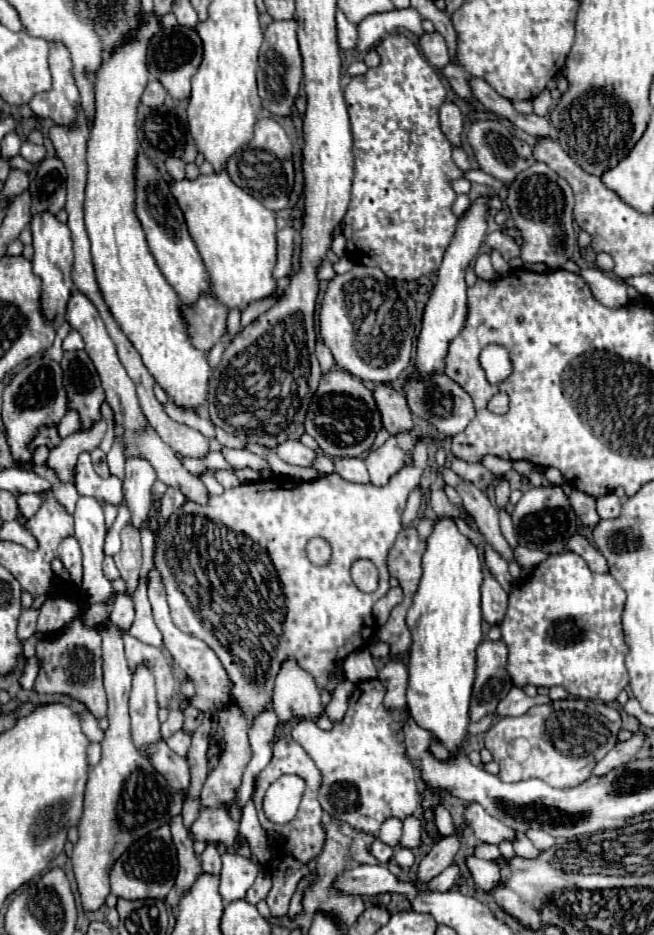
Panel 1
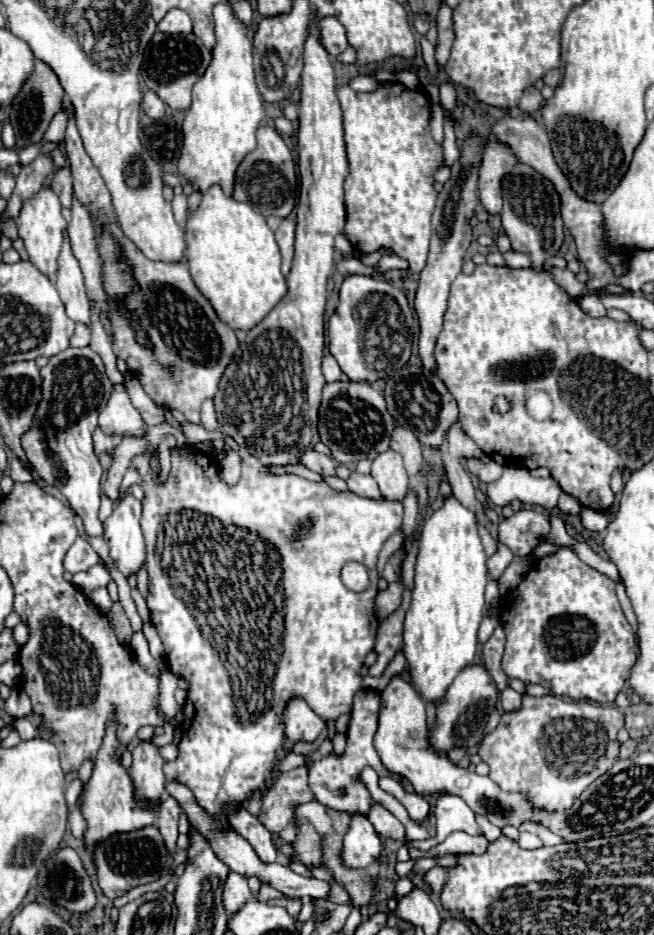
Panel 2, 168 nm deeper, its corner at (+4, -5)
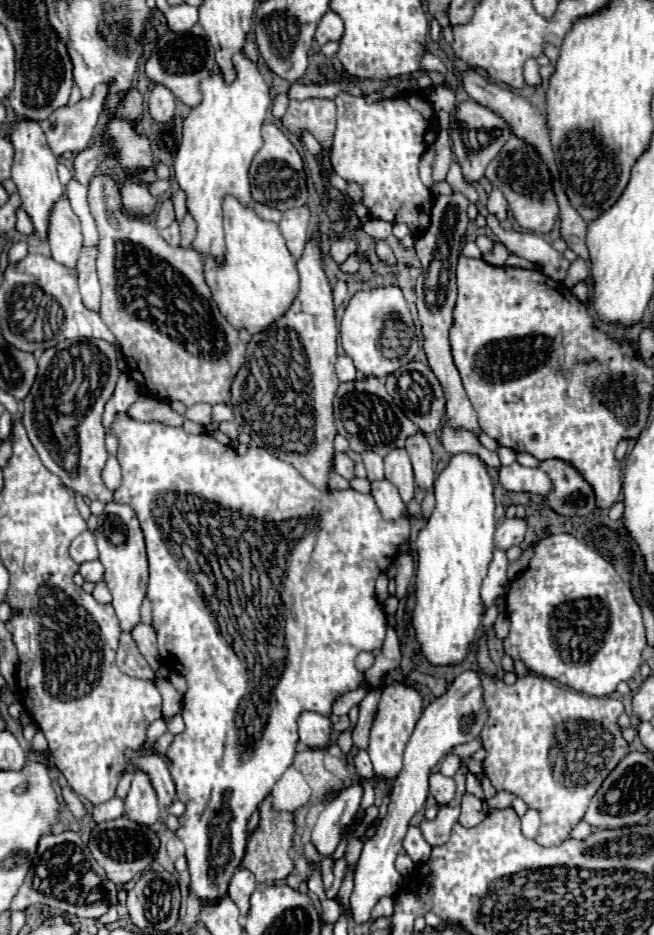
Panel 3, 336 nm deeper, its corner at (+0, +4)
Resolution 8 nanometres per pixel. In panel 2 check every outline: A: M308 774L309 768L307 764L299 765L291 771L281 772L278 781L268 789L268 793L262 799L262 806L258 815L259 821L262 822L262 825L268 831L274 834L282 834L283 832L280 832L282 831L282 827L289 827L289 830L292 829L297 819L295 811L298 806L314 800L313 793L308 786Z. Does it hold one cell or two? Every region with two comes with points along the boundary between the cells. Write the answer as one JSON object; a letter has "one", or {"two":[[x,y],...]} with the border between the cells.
{"A":"one"}

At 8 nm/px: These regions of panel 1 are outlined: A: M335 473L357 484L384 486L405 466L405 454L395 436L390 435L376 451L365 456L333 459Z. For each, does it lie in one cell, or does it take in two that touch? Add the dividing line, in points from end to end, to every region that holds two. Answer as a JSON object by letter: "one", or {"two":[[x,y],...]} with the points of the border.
{"A":{"two":[[364,456],[363,462],[371,484]]}}

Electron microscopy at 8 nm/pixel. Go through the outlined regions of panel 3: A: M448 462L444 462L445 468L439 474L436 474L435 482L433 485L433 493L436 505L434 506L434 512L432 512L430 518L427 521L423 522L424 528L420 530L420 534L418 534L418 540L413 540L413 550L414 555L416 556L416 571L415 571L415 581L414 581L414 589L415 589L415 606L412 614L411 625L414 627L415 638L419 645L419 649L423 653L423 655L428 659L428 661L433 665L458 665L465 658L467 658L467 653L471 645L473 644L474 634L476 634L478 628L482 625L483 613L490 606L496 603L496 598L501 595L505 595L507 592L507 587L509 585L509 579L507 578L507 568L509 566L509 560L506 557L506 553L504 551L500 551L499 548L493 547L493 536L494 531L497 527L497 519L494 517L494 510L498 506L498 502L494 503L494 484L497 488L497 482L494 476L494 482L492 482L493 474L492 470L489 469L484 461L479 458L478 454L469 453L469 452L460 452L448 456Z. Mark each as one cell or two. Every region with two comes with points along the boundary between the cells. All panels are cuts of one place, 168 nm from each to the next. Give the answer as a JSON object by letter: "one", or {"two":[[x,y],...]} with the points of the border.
{"A":{"two":[[495,548],[492,551],[492,557],[489,561],[485,578],[480,586],[483,611]]}}

